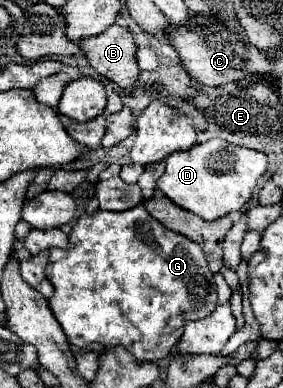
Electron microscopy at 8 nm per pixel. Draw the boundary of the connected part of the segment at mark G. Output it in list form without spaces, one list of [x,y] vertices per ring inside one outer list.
[[[143,204],[125,212],[97,210],[91,216],[83,214],[73,226],[69,242],[71,248],[65,250],[49,248],[45,276],[55,288],[49,298],[49,308],[69,344],[77,348],[99,342],[103,346],[125,346],[139,364],[161,360],[181,338],[181,328],[187,320],[207,318],[217,306],[217,286],[199,244],[157,224],[153,216],[147,216]]]

